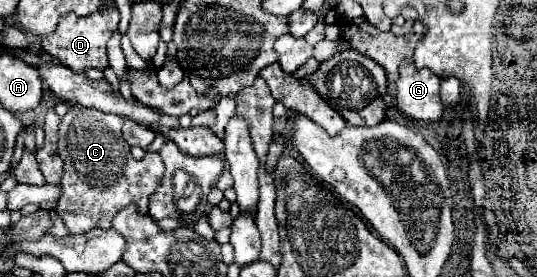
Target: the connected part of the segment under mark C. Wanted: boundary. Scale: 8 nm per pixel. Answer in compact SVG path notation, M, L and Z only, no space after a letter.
M72 105L70 111L62 117L58 129L58 153L64 161L64 175L62 175L62 199L58 201L58 215L64 219L66 227L72 233L86 233L94 227L110 229L112 217L122 209L134 203L142 213L148 213L148 199L158 189L162 179L164 163L158 153L146 153L142 161L136 161L130 155L130 145L122 139L122 117L102 113L96 109L88 109L82 105Z

